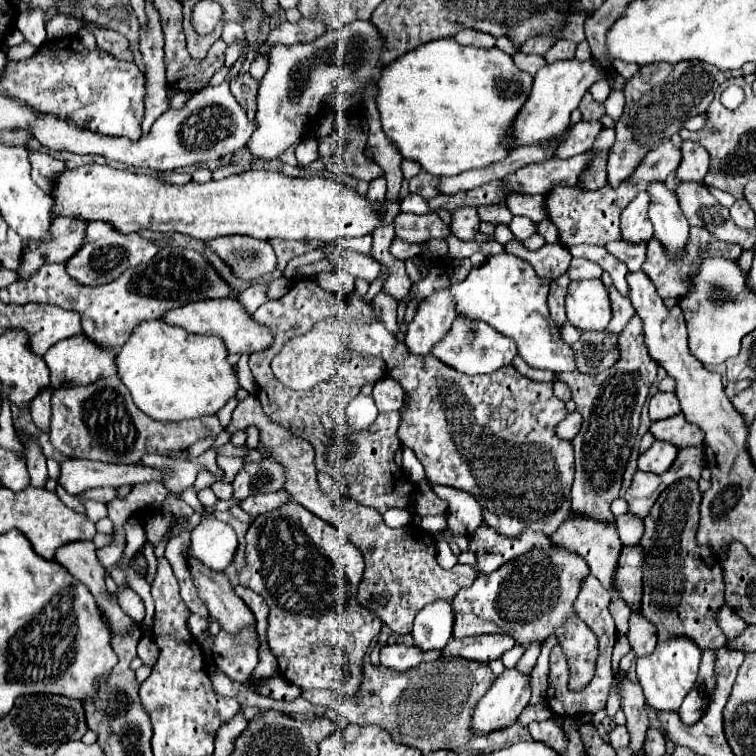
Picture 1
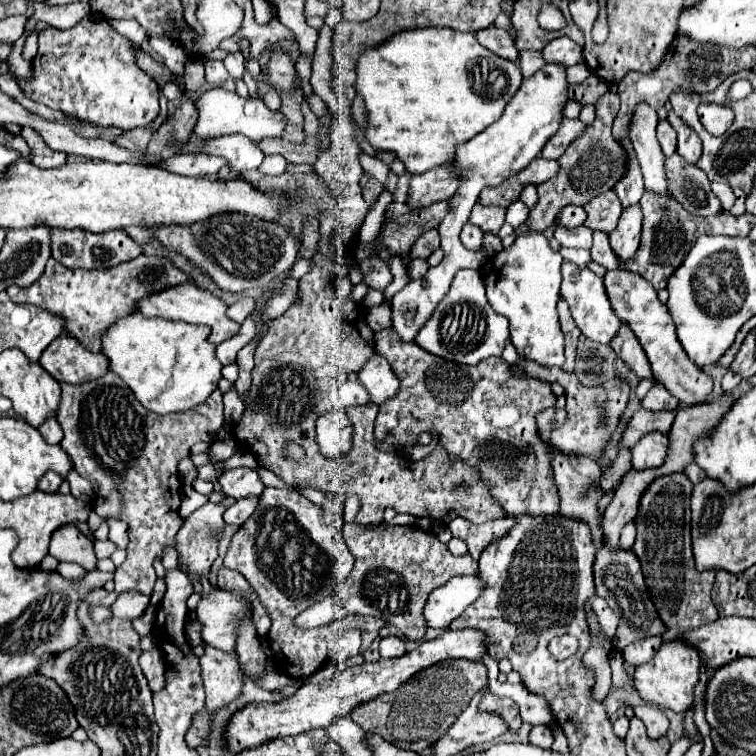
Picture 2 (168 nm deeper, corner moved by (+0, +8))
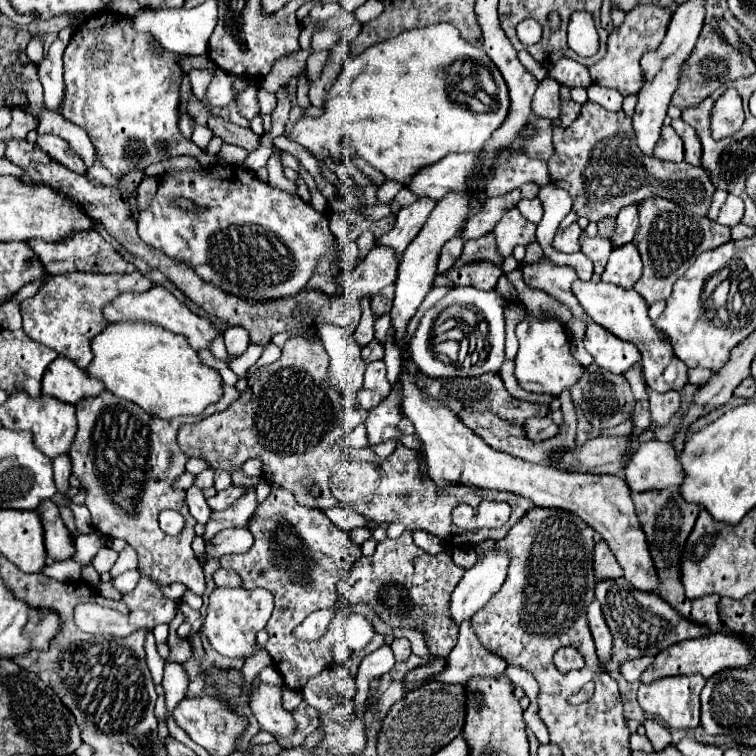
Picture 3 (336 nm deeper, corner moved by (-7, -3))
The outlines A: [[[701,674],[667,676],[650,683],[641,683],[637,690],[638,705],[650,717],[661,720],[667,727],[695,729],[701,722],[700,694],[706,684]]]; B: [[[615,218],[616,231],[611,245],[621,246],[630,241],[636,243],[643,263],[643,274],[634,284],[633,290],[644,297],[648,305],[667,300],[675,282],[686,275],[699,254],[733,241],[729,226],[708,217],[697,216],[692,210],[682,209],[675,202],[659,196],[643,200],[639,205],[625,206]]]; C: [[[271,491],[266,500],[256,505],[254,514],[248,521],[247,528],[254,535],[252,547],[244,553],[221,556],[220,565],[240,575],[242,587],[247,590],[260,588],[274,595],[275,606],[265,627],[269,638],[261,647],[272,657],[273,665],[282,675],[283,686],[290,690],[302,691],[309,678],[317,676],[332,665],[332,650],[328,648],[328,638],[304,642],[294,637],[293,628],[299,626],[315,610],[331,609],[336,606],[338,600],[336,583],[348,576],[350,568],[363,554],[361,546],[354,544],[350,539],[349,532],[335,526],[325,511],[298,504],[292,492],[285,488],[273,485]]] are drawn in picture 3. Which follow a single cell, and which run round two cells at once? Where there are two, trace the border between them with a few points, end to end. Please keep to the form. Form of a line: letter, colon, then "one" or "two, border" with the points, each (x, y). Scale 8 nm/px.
A: one
B: two, border (638, 205), (638, 226), (633, 235), (633, 240)
C: one

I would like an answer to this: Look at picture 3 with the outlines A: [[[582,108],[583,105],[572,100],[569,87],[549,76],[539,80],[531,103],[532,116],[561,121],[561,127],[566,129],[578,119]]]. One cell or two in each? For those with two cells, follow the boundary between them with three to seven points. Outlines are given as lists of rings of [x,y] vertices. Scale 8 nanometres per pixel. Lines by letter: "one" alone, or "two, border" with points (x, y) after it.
A: two, border (562, 85), (559, 89), (560, 120)

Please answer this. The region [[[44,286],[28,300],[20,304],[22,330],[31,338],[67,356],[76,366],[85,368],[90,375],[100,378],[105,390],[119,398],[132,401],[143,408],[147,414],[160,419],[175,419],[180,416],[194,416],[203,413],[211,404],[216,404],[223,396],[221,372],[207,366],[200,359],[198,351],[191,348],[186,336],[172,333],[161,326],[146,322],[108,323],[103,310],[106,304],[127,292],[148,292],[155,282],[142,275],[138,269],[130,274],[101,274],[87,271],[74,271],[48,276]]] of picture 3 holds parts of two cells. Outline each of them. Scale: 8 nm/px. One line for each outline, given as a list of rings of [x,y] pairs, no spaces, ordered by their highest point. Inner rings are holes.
[[[138,269],[130,274],[101,274],[74,271],[48,276],[44,286],[28,300],[20,304],[22,330],[31,338],[67,356],[80,368],[87,368],[94,359],[91,342],[109,325],[103,310],[106,304],[127,292],[148,292],[155,282],[142,275]]]
[[[137,321],[109,323],[104,331],[92,339],[91,349],[94,359],[85,370],[90,375],[100,378],[105,390],[119,398],[138,404],[151,416],[175,419],[180,416],[200,415],[205,408],[216,404],[223,396],[221,372],[207,366],[200,359],[198,351],[191,348],[186,336],[172,333],[161,326]]]

